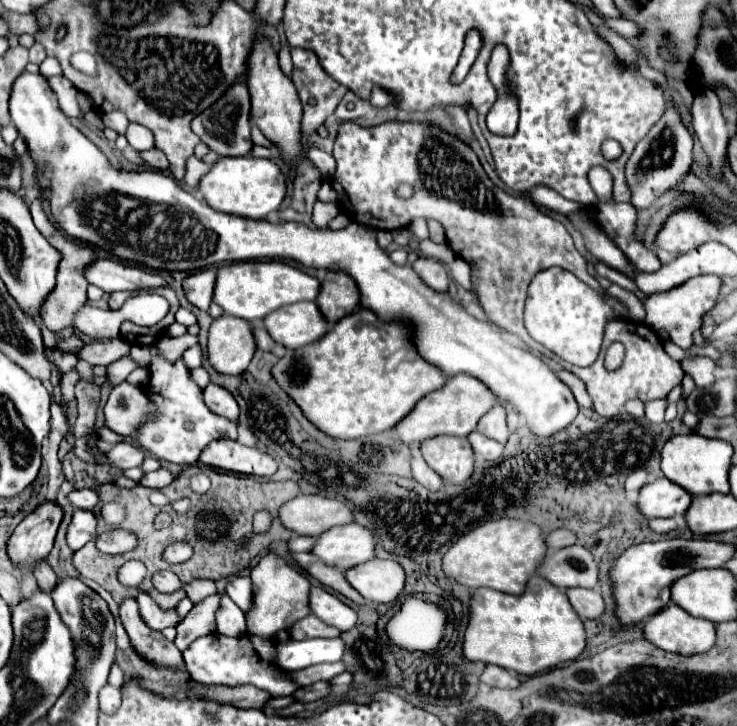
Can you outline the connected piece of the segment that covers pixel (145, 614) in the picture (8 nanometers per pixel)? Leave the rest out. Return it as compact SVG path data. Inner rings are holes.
M140 592L138 594L138 604L140 604L140 614L144 618L144 622L152 628L152 630L164 630L168 626L178 626L180 624L180 616L176 612L176 608L170 610L162 610L150 594Z

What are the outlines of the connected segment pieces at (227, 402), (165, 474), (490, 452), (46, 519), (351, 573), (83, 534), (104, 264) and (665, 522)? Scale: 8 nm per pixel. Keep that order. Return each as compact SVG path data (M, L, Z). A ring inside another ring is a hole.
M208 384L208 388L204 390L204 402L208 404L208 408L212 412L238 420L238 402L226 388L222 388L218 384Z
M160 468L160 470L156 470L156 472L148 472L142 480L140 480L140 484L142 486L148 486L148 488L164 488L164 486L168 486L168 482L172 482L176 476L170 472L170 470L164 470L164 468Z
M474 430L472 434L468 434L468 440L470 440L474 452L476 452L478 456L486 458L486 460L496 460L496 458L502 454L502 450L504 450L504 446L502 446L500 442L492 440L492 438L486 438L486 436L480 434L478 430Z
M42 502L28 514L12 532L8 540L8 556L14 562L38 562L52 550L56 530L64 518L64 510L52 502Z
M380 558L348 570L346 578L368 602L394 602L406 584L406 572L398 562Z
M76 510L68 526L68 546L80 550L86 542L96 538L96 516L90 510Z
M96 260L92 266L88 266L86 278L90 284L100 286L108 294L114 290L134 292L166 286L166 280L160 276L160 272L148 272L118 260Z
M650 518L648 524L650 524L650 528L652 528L654 532L660 532L660 534L670 532L670 530L676 528L676 524L674 524L672 518Z

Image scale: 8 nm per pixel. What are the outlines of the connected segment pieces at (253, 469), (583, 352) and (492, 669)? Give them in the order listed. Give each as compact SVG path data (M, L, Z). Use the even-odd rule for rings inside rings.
M228 438L210 442L206 450L202 452L200 462L212 468L246 474L246 476L266 476L268 478L278 470L278 464L270 454L260 452L258 448L242 446Z
M560 267L539 272L532 280L526 298L526 330L528 334L546 346L550 352L574 366L590 366L600 352L604 322L608 318L628 318L626 308L598 292L590 290L586 284L573 284L573 274Z
M486 666L486 670L480 676L480 682L494 686L494 688L516 688L520 686L520 678L514 672L508 672L500 666Z

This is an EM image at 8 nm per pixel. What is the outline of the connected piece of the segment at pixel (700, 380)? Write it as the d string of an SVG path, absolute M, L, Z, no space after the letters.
M700 356L700 358L692 358L692 360L684 360L682 368L686 370L686 374L690 374L694 378L696 386L706 388L706 386L714 384L714 376L712 376L714 360Z

